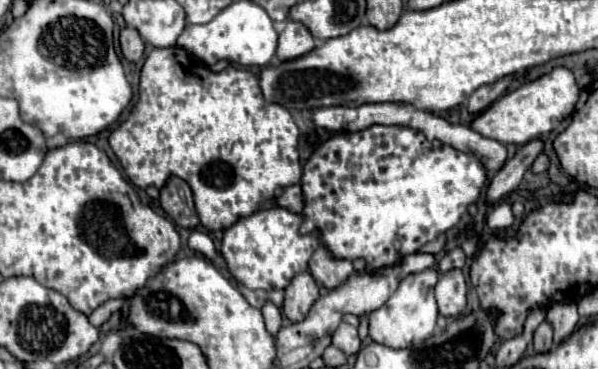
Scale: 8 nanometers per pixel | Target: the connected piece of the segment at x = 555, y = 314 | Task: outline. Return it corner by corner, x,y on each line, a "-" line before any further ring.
552,304
546,312
546,322
552,324
554,328
554,344
562,344
578,324
578,312
576,304

